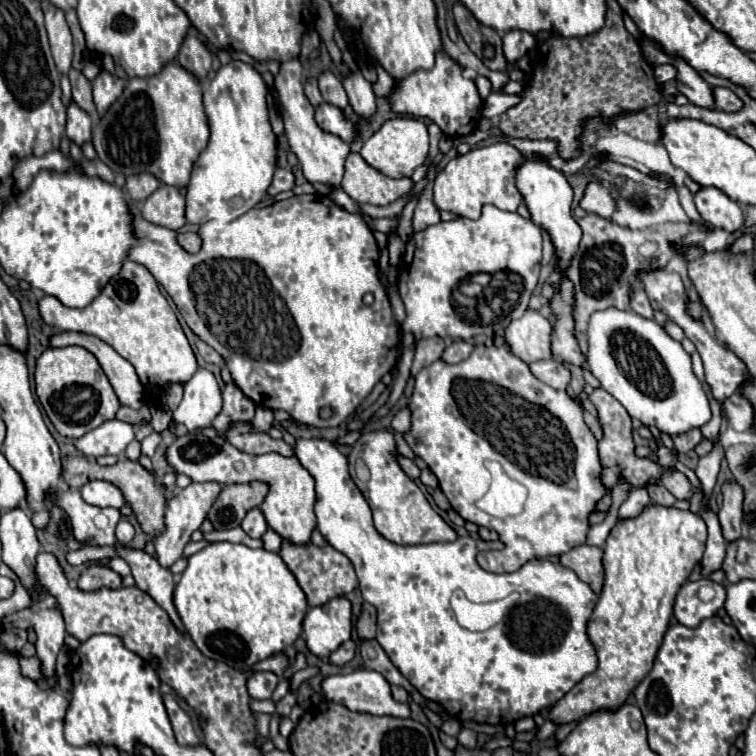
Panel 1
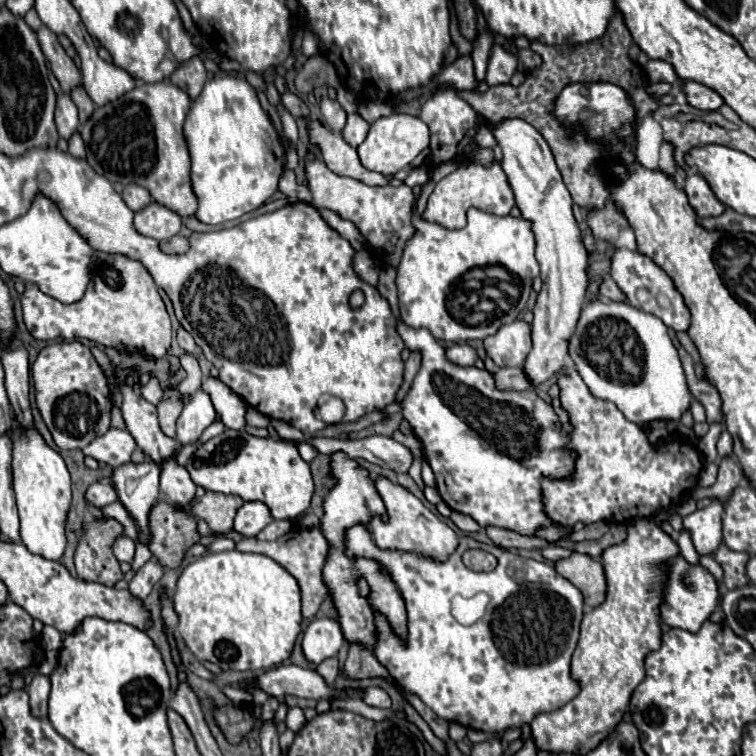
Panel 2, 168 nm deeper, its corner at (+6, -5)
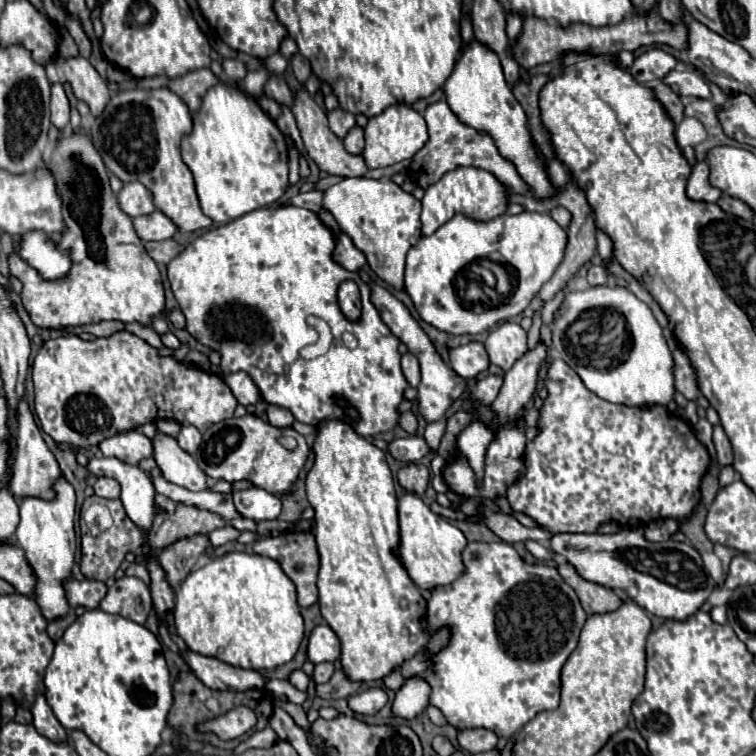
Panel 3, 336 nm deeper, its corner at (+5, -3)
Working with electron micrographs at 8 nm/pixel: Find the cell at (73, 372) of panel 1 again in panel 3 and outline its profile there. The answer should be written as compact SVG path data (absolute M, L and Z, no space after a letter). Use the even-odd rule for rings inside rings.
M127 331L95 341L83 341L77 335L61 335L45 341L33 359L33 385L35 411L43 431L57 443L85 451L97 447L103 439L119 431L129 431L155 419L175 419L181 425L195 425L199 431L207 431L213 423L229 419L237 407L237 399L219 377L207 375L199 369L185 369L173 357L159 357L157 349Z

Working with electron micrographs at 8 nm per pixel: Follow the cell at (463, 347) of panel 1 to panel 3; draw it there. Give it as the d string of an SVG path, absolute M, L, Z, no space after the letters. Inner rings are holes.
M467 343L455 349L449 349L449 365L453 367L453 371L465 379L473 379L479 373L487 371L489 367L489 359L487 359L487 351L483 347L483 343Z

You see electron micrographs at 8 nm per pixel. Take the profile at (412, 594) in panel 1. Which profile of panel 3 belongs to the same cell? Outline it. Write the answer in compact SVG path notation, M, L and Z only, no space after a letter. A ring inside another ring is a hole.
M473 541L465 547L463 551L463 573L459 575L457 581L453 581L451 585L443 585L443 587L435 587L433 591L429 591L429 597L427 597L427 611L425 611L425 625L427 625L427 631L433 635L437 633L439 629L449 629L451 637L447 641L447 645L441 647L439 653L427 653L427 649L421 649L417 655L413 655L411 659L405 659L401 663L401 675L405 679L411 679L411 677L419 677L423 681L427 681L431 685L431 697L429 697L429 705L441 709L441 713L445 715L445 719L449 721L449 725L457 727L457 729L489 729L493 733L497 733L499 737L507 737L511 739L513 735L517 735L523 725L527 721L531 721L537 713L541 711L547 711L547 709L557 709L559 707L559 695L561 695L561 669L567 661L567 657L571 655L571 651L577 647L577 641L579 641L579 633L581 633L581 627L587 619L587 613L583 611L581 603L579 603L579 597L575 593L575 589L571 585L567 585L563 581L563 577L557 573L555 567L549 567L549 565L529 565L525 563L519 553L509 545L509 543L483 543L483 541Z

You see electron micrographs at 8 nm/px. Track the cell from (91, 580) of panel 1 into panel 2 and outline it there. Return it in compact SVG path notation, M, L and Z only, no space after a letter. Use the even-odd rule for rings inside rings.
M106 517L104 521L100 521L98 531L82 533L74 555L78 579L96 581L110 587L122 579L120 563L112 553L112 543L122 533L124 533L124 527L112 517Z

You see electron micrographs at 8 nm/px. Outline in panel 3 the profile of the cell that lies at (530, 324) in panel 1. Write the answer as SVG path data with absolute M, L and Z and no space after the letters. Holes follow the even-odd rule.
M505 321L489 333L485 339L485 349L491 363L503 371L509 371L513 363L527 351L527 331L519 323Z

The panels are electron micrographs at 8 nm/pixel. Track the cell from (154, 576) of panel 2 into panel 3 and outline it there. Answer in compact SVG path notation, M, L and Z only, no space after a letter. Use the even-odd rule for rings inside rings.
M123 577L115 581L115 585L109 587L101 609L105 613L117 613L143 625L153 609L147 583L143 583L139 577Z

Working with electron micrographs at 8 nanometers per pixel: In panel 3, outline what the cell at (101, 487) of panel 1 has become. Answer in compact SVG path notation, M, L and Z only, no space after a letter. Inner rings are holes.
M99 477L93 485L95 489L95 495L97 497L103 497L103 499L117 499L119 497L119 483L115 483L115 479L109 479L109 477Z

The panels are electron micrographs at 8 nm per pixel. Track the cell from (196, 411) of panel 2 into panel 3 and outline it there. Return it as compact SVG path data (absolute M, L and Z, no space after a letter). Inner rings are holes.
M181 427L181 433L177 437L177 443L179 447L183 447L187 453L195 453L199 443L201 443L201 433L197 427Z

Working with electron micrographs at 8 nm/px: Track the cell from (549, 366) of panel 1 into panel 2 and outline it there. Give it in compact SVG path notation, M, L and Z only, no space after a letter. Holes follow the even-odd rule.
M504 367L494 373L494 381L502 391L524 391L530 389L530 381L526 379L522 367Z

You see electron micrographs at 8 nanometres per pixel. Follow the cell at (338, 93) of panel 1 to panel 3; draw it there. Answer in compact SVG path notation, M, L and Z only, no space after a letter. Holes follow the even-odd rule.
M341 107L329 111L327 117L329 117L329 129L331 129L337 137L341 137L341 139L343 139L343 137L347 135L347 131L355 125L355 115L349 113L349 111L345 111L345 109L341 109Z

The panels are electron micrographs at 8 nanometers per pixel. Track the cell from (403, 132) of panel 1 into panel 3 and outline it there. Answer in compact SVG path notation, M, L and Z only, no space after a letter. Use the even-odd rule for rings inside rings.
M391 105L381 115L371 117L365 127L365 149L363 159L369 169L389 167L403 159L411 159L429 139L425 119L409 105Z

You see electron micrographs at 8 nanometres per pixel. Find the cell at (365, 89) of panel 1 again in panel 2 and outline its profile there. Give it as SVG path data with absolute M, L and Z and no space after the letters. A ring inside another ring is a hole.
M348 115L348 123L342 131L342 137L350 147L358 147L366 139L368 129L370 129L370 125L360 115Z

